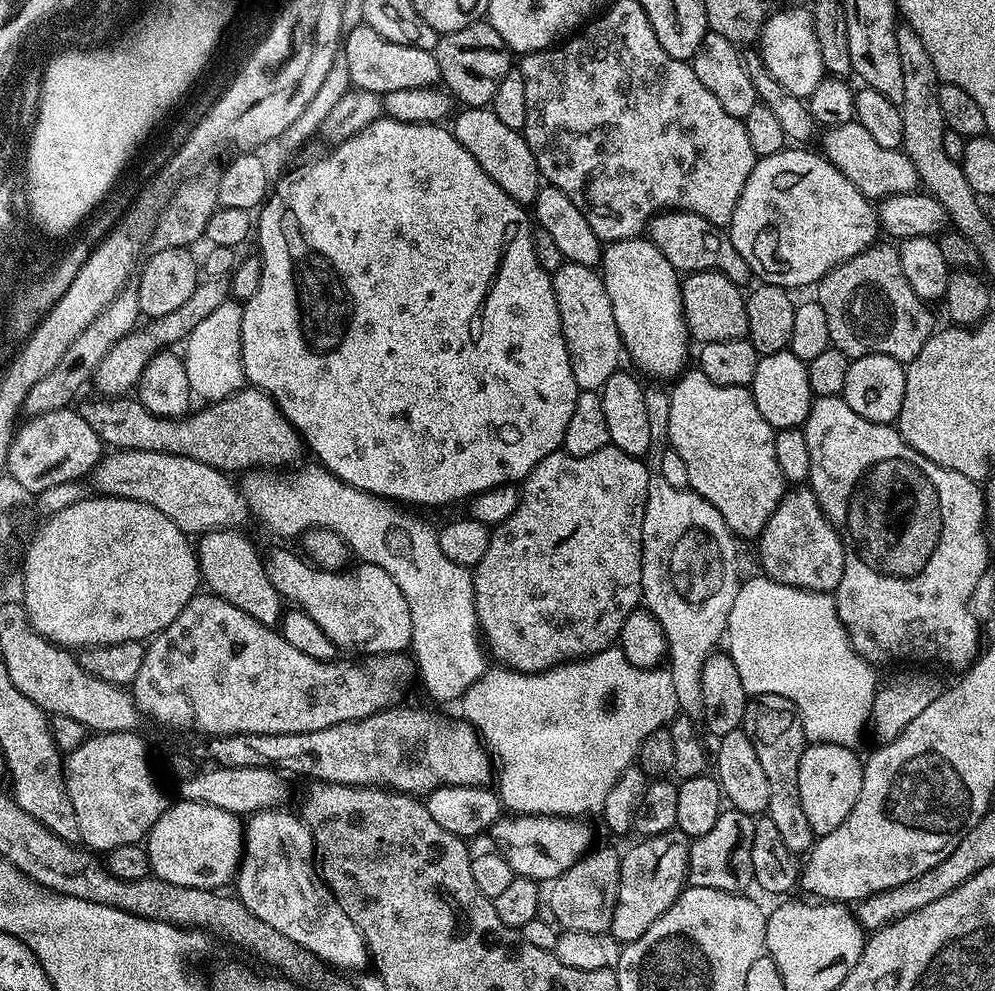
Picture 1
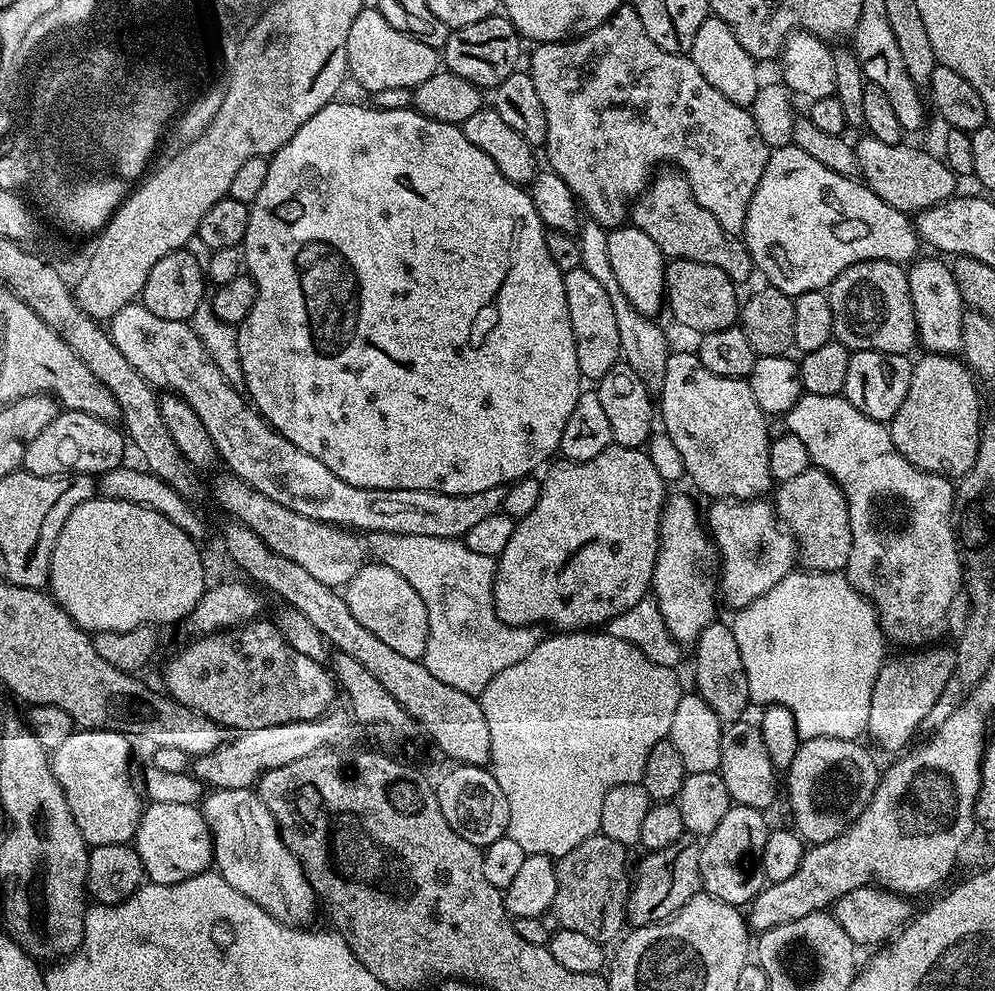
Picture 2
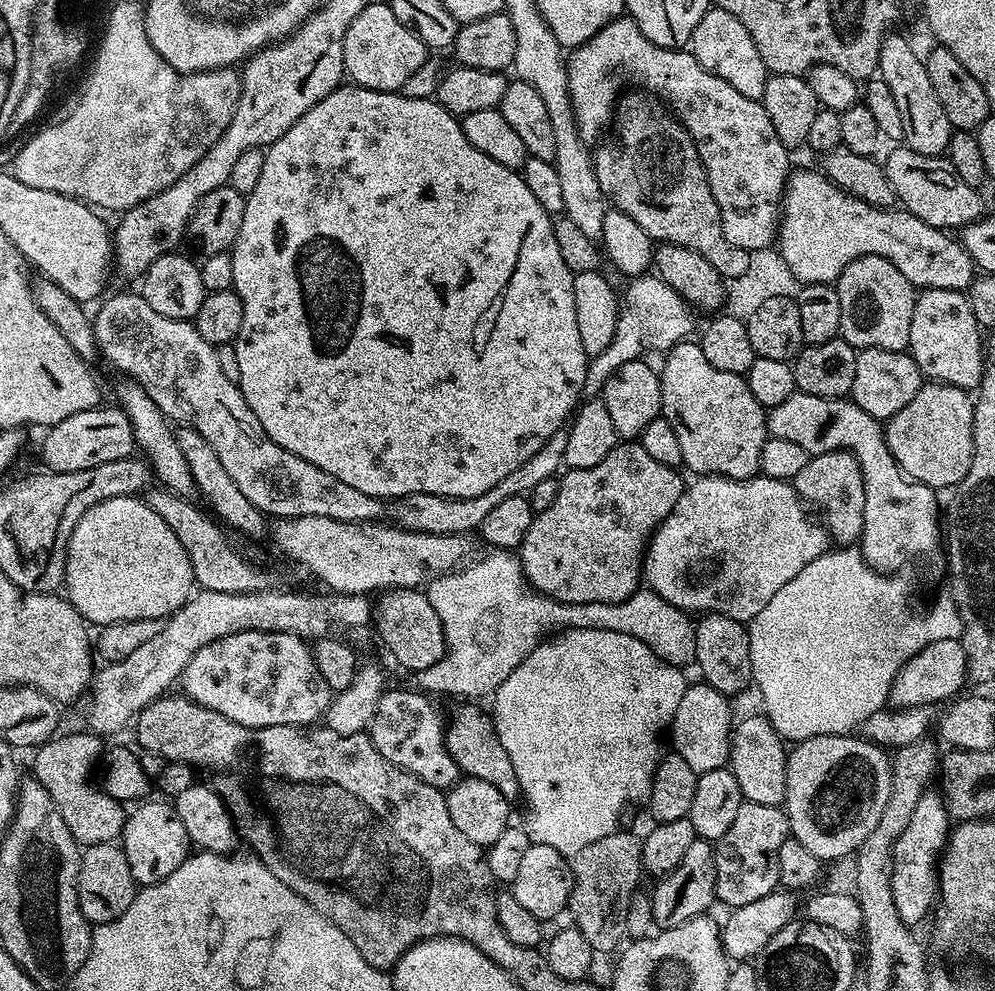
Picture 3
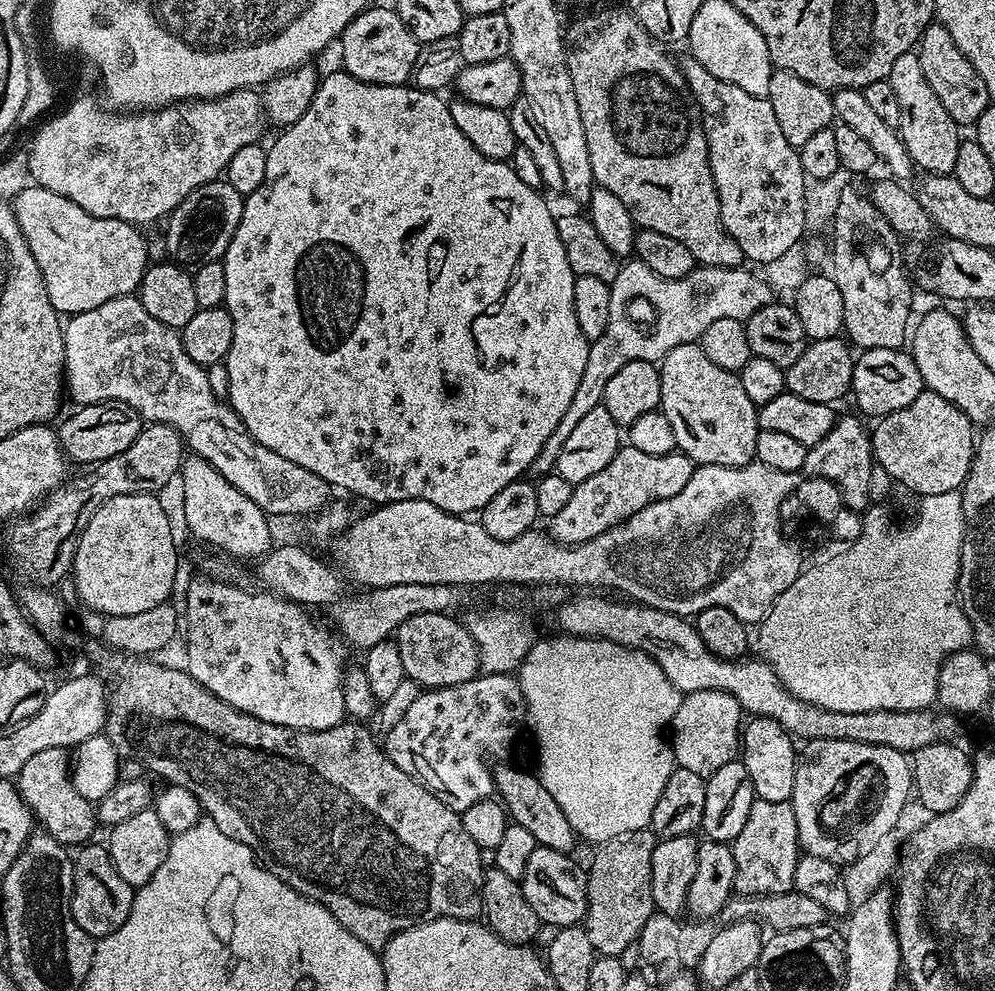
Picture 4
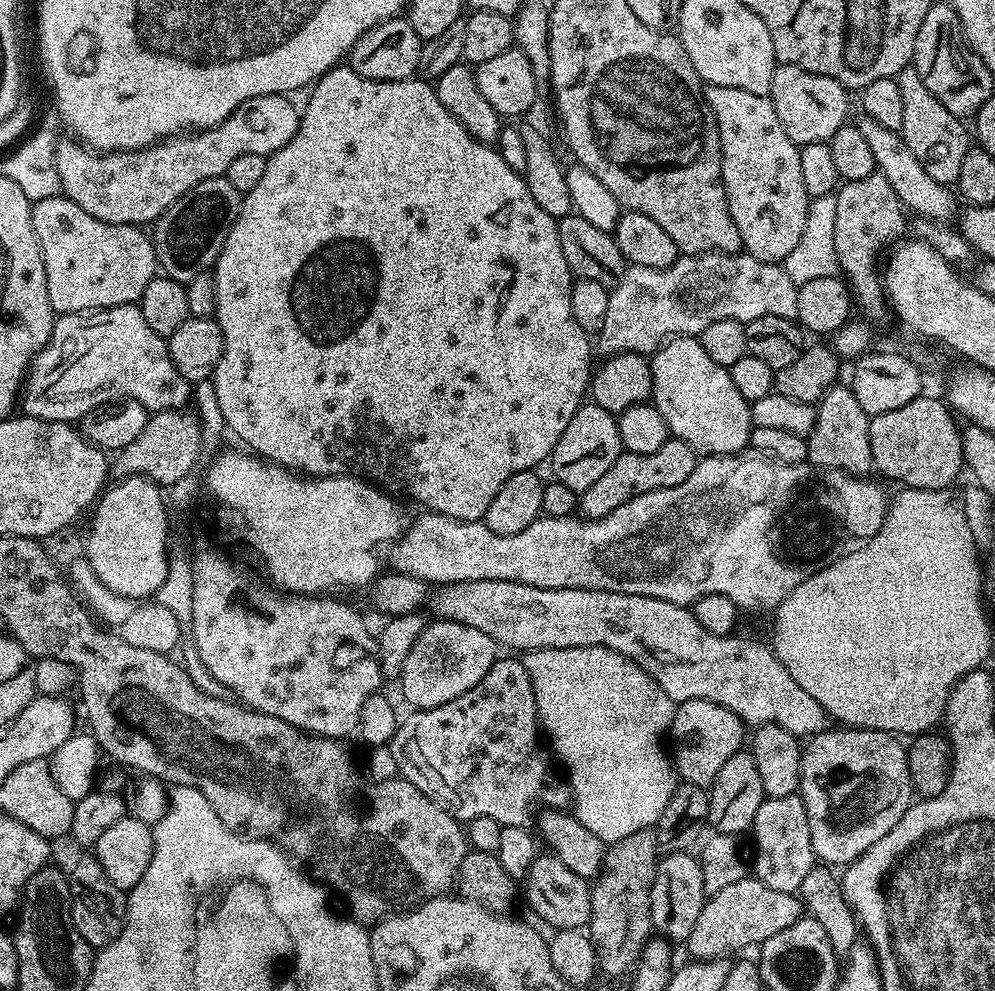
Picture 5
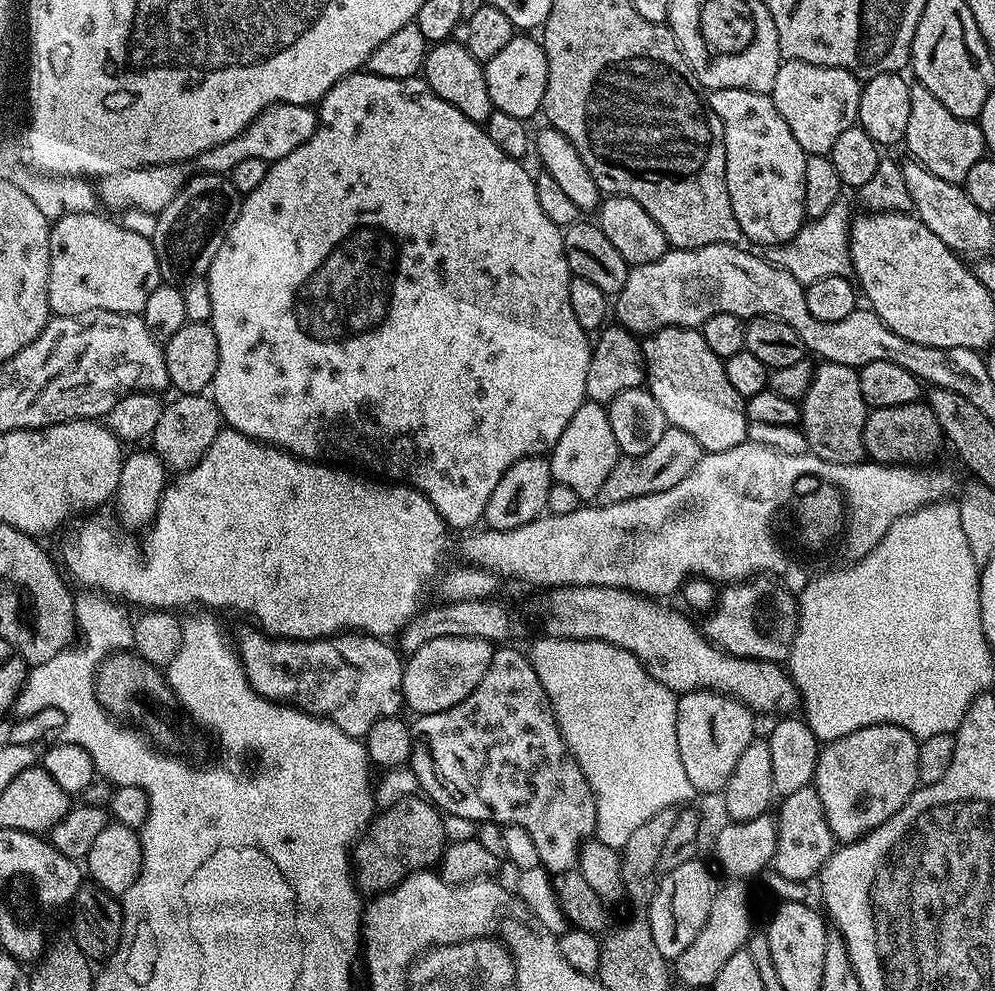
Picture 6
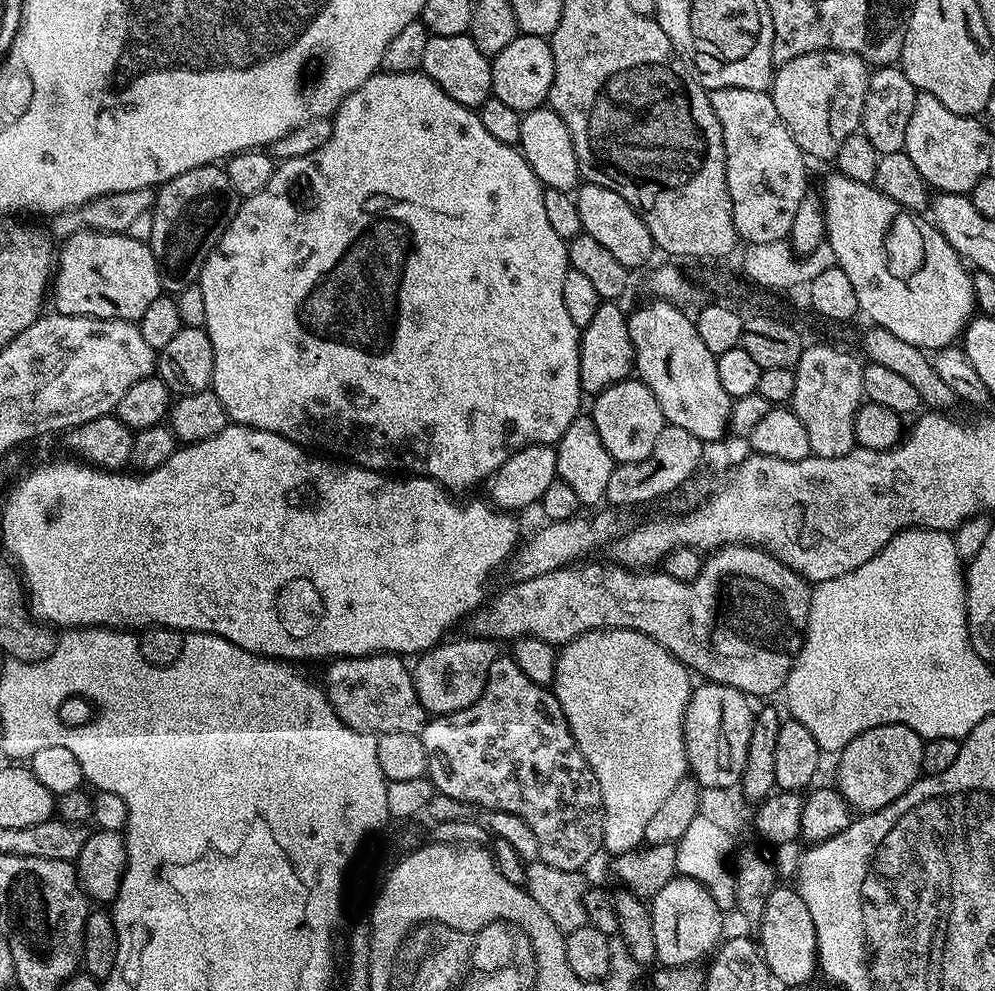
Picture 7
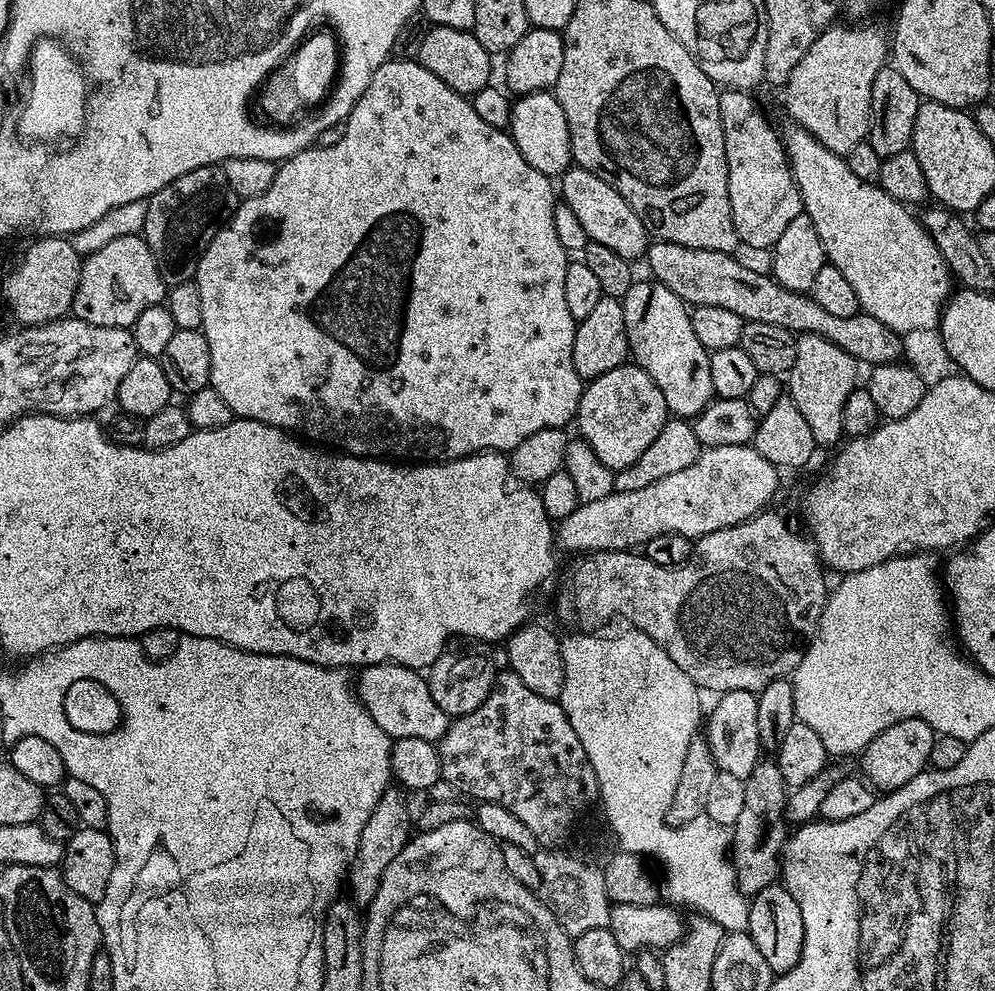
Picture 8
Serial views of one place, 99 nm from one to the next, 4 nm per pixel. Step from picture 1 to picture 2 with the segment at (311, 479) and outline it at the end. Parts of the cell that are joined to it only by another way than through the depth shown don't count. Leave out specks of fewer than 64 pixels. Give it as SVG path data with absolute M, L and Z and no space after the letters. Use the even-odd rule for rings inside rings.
M374 532L367 537L366 548L379 563L398 570L422 598L428 615L424 665L446 686L479 697L495 676L522 662L540 644L539 627L516 628L498 618L494 606L497 561L486 554L474 554L463 539Z

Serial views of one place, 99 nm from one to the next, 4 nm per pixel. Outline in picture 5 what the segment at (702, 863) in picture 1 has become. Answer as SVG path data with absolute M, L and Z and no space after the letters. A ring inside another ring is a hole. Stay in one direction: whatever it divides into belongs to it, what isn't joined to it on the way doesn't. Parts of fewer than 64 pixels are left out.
M798 794L765 798L754 814L750 829L752 844L756 847L756 857L751 857L750 868L757 880L761 880L770 890L799 893L802 881L818 861L810 838L810 818L806 818L806 806Z

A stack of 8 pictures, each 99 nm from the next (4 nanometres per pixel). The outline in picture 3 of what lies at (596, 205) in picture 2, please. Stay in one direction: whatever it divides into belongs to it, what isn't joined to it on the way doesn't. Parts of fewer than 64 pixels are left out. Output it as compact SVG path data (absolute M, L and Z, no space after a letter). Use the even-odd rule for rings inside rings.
M627 14L617 16L615 20L600 28L585 44L571 49L566 56L566 67L568 97L581 140L593 142L592 140L598 139L607 130L608 124L610 128L614 120L614 109L618 104L616 95L623 84L636 84L632 86L653 97L661 96L656 98L667 105L700 149L700 160L704 164L714 202L718 202L718 210L722 214L722 230L726 238L732 245L747 252L773 247L778 236L784 184L788 181L790 171L790 150L774 134L774 126L771 125L770 116L766 114L761 101L746 98L746 94L738 94L738 90L734 90L730 82L722 82L722 78L707 72L698 62L698 58L692 56L691 51L663 48L650 42L650 38L646 38L642 30L638 30L638 22L634 22Z

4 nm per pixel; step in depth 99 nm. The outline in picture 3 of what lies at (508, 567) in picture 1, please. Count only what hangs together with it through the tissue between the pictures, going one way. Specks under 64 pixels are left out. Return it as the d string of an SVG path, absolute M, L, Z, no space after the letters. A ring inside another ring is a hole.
M638 442L617 443L616 447L610 450L610 454L606 454L606 458L602 458L602 462L598 462L598 466L568 468L559 477L560 489L558 490L558 498L554 498L554 503L551 506L546 506L546 510L533 515L530 522L530 530L526 530L526 538L522 538L520 543L518 559L524 572L525 581L543 596L549 596L558 602L620 603L624 599L630 598L641 587L644 550L652 538L652 533L668 517L670 510L674 510L678 498L685 490L686 480L683 480L679 476L680 474L677 469L670 466L662 466L662 462L654 462L654 458L650 458L650 454L646 454L646 450L642 450L642 446Z

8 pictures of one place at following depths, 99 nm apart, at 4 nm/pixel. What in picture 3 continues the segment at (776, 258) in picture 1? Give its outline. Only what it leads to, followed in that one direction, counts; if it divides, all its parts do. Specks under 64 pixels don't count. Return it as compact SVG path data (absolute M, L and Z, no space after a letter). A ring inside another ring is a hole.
M789 171L780 209L778 251L790 268L790 273L801 285L832 284L840 277L842 270L850 266L852 260L863 256L886 258L891 264L898 266L898 271L917 290L941 288L964 292L972 284L978 272L976 261L970 258L970 254L955 235L949 234L943 228L926 226L922 218L914 218L914 214L909 212L870 206L854 198L849 192L843 192L827 176L816 172Z

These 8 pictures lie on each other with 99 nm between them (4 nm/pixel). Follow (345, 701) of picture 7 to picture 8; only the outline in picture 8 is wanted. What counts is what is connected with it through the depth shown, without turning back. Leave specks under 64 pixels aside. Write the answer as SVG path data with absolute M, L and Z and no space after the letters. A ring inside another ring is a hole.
M370 664L359 669L360 677L355 677L354 691L360 697L362 706L386 730L393 740L402 738L422 738L438 742L446 734L450 718L434 702L427 679L417 669L401 664Z

